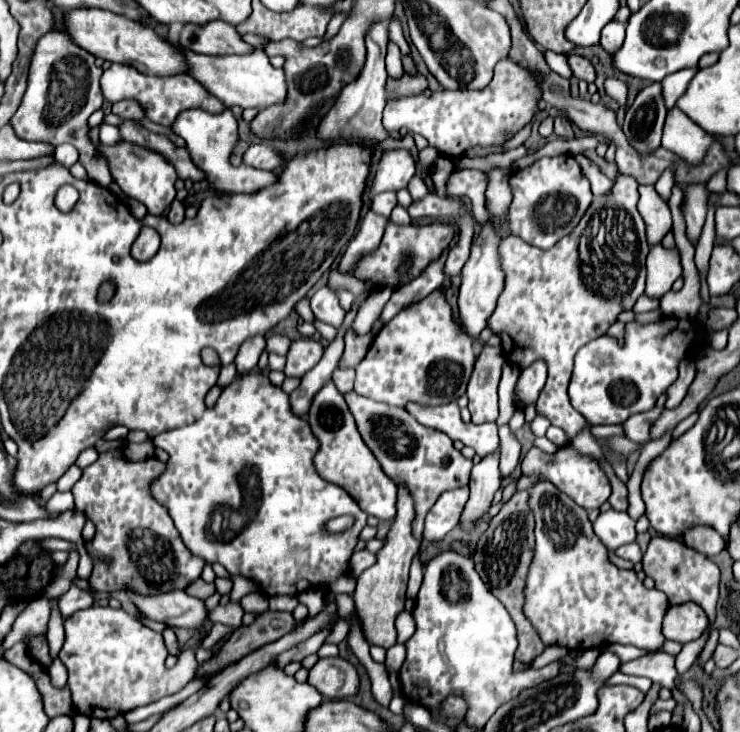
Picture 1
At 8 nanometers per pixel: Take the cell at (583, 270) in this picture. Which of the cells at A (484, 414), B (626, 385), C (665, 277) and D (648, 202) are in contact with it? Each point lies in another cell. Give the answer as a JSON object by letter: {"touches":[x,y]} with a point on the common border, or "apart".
{"A":{"touches":[503,352]},"B":{"touches":[570,379]},"C":{"touches":[645,269]},"D":{"touches":[642,217]}}

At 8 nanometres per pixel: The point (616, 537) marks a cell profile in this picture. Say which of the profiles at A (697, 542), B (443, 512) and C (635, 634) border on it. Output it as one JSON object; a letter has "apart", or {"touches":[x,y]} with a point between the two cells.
{"A":"apart","B":"apart","C":{"touches":[599,538]}}

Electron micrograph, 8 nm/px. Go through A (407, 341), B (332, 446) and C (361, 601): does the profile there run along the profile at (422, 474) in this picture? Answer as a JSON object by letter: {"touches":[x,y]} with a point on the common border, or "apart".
{"A":{"touches":[378,401]},"B":{"touches":[365,442]},"C":{"touches":[415,510]}}

